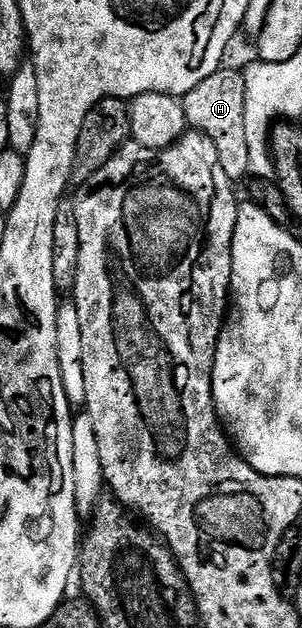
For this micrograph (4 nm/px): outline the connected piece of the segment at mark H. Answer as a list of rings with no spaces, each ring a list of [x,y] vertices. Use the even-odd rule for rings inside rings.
[[[220,67],[205,79],[205,83],[197,83],[197,87],[182,98],[181,104],[188,126],[213,139],[213,147],[217,147],[217,159],[221,159],[225,175],[229,175],[232,183],[239,183],[250,171],[249,144],[245,133],[246,79],[239,69],[227,68]]]

